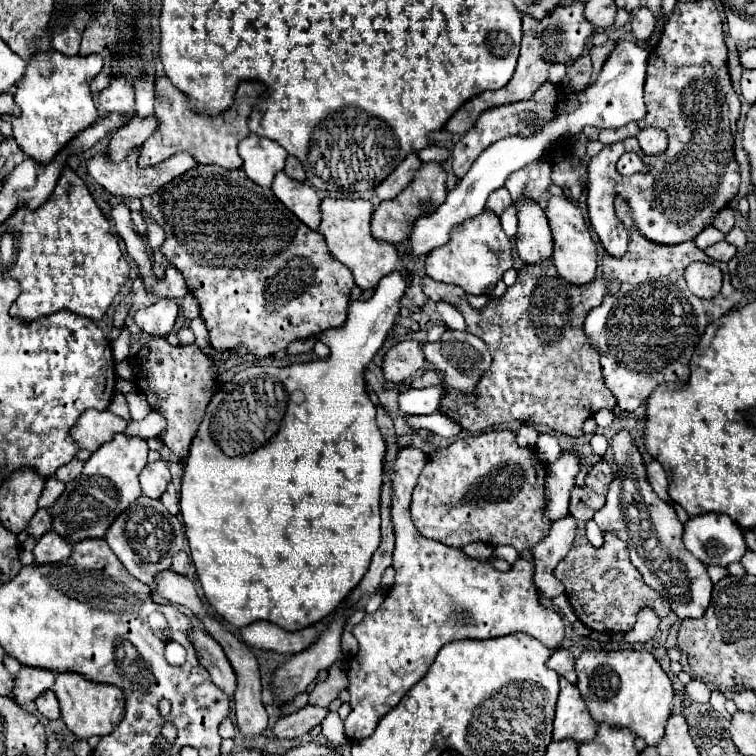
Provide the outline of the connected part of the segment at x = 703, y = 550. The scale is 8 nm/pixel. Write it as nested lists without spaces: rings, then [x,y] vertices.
[[[725,514],[689,518],[683,534],[685,548],[707,566],[729,566],[747,552],[741,528]]]

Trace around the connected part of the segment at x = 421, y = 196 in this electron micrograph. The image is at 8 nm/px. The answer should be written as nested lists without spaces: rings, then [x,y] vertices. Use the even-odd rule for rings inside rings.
[[[437,162],[423,164],[417,170],[411,184],[399,196],[381,202],[375,208],[373,220],[371,220],[371,234],[377,240],[385,240],[391,244],[399,244],[399,242],[407,240],[411,236],[411,226],[415,224],[415,218],[421,218],[421,214],[431,214],[431,210],[435,210],[435,206],[445,202],[445,198],[447,198],[445,180],[447,180],[447,176],[445,176],[445,170],[441,164],[437,164]]]

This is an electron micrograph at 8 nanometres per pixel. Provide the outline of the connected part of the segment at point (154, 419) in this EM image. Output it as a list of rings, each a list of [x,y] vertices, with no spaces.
[[[149,412],[147,418],[141,421],[130,421],[124,431],[129,436],[141,436],[141,438],[155,438],[165,430],[165,418],[157,412]]]

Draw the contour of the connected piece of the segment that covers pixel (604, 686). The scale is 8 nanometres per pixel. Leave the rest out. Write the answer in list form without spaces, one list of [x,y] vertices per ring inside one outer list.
[[[589,650],[575,660],[575,670],[579,678],[577,688],[597,722],[629,728],[649,746],[663,738],[673,708],[673,686],[651,652]]]

